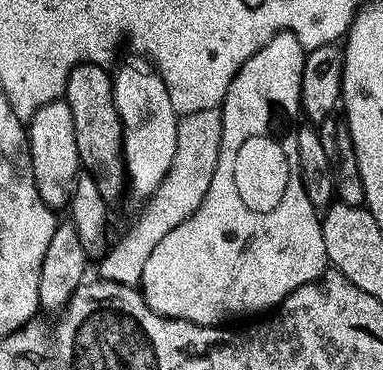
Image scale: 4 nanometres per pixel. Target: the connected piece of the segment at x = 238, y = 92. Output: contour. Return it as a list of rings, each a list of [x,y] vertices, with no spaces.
[[[285,30],[272,36],[270,42],[266,42],[266,46],[262,46],[262,50],[258,50],[258,54],[249,58],[238,70],[238,74],[234,74],[224,95],[223,105],[219,109],[222,118],[222,146],[218,154],[218,166],[214,170],[214,178],[210,178],[210,190],[206,190],[206,198],[202,198],[202,206],[198,206],[198,210],[194,214],[190,214],[182,223],[174,226],[174,230],[170,230],[170,234],[166,234],[166,238],[162,238],[162,242],[158,242],[158,246],[154,246],[150,258],[146,258],[144,268],[140,272],[138,284],[142,289],[142,297],[148,308],[157,316],[166,316],[169,320],[188,320],[192,324],[201,326],[212,326],[208,324],[228,320],[231,316],[252,316],[255,312],[264,311],[267,313],[269,310],[275,309],[294,290],[307,284],[314,284],[325,275],[329,263],[326,244],[320,229],[322,220],[317,208],[306,196],[298,158],[298,125],[302,120],[300,87],[302,86],[305,55],[305,48],[299,44],[295,34]]]

